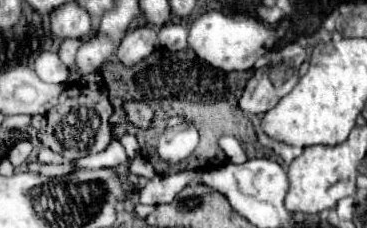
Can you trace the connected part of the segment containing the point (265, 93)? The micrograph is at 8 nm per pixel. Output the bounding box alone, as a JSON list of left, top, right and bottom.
[239,43,307,113]

